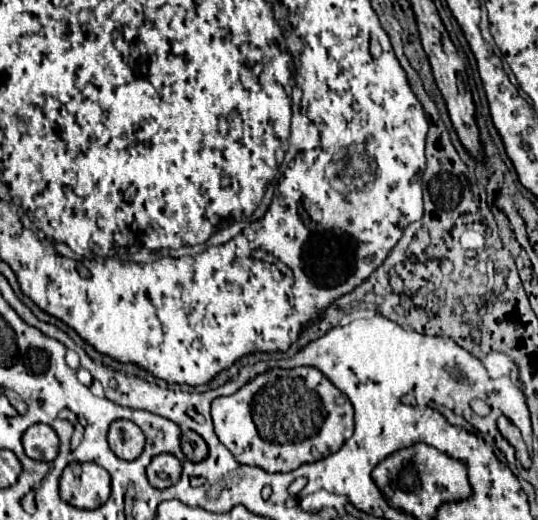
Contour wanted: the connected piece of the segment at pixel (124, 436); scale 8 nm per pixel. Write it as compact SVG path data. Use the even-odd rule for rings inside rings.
M119 419L109 427L109 447L119 459L133 461L145 447L145 435L133 421Z

